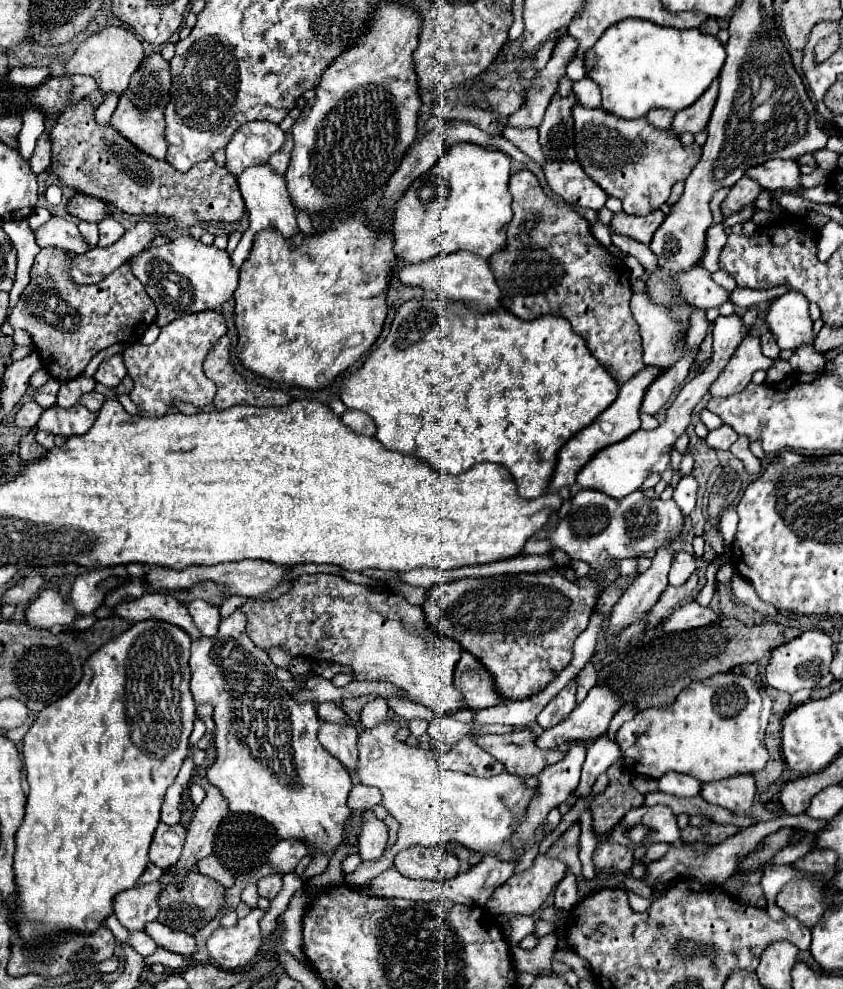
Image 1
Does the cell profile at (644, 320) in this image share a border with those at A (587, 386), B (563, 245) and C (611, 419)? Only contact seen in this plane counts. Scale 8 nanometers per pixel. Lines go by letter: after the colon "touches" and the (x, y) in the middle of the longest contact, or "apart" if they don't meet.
A: apart
B: touches (638, 328)
C: touches (655, 365)

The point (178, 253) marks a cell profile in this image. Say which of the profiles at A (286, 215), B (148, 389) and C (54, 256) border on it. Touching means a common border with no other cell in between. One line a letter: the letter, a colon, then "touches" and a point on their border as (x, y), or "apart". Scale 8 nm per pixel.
A: touches (232, 262)
B: touches (190, 313)
C: touches (145, 291)

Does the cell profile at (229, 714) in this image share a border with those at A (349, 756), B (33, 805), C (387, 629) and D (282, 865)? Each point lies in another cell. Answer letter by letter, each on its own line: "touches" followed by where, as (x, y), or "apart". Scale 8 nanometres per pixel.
A: touches (332, 754)
B: touches (190, 675)
C: touches (247, 633)
D: touches (298, 840)

